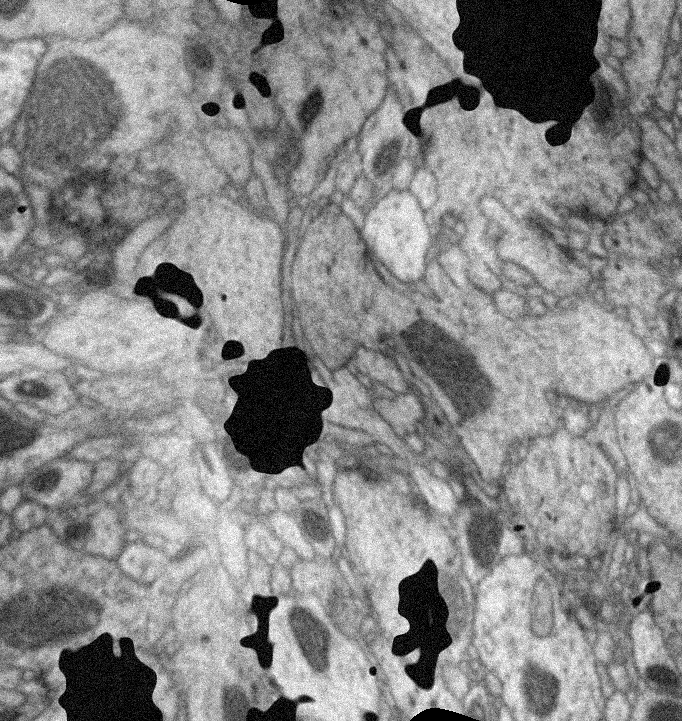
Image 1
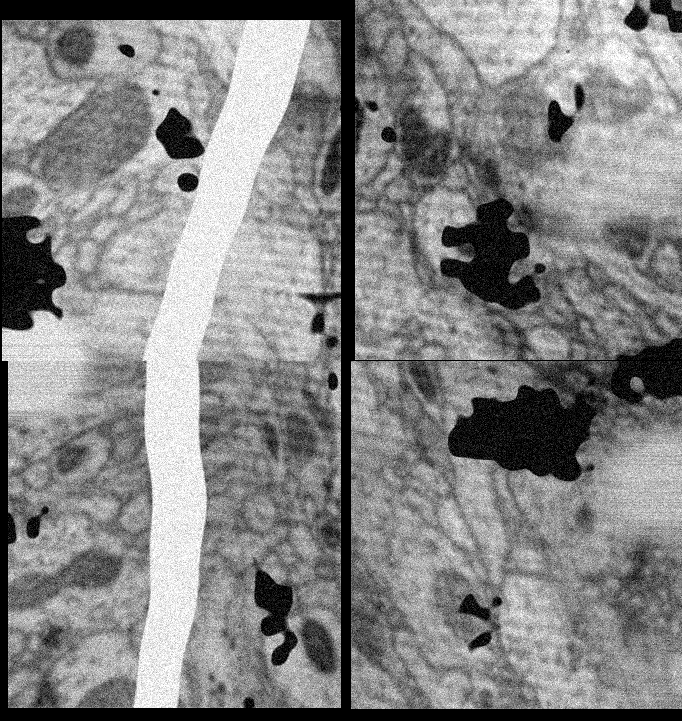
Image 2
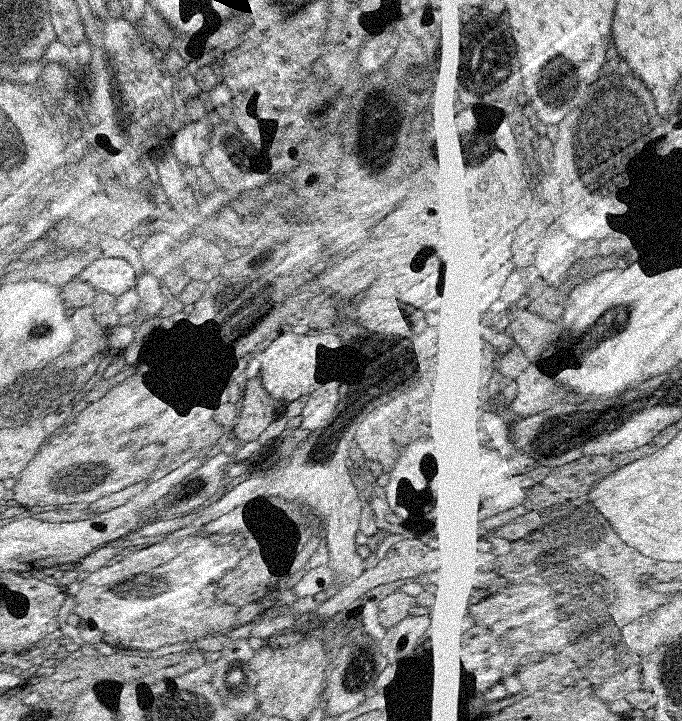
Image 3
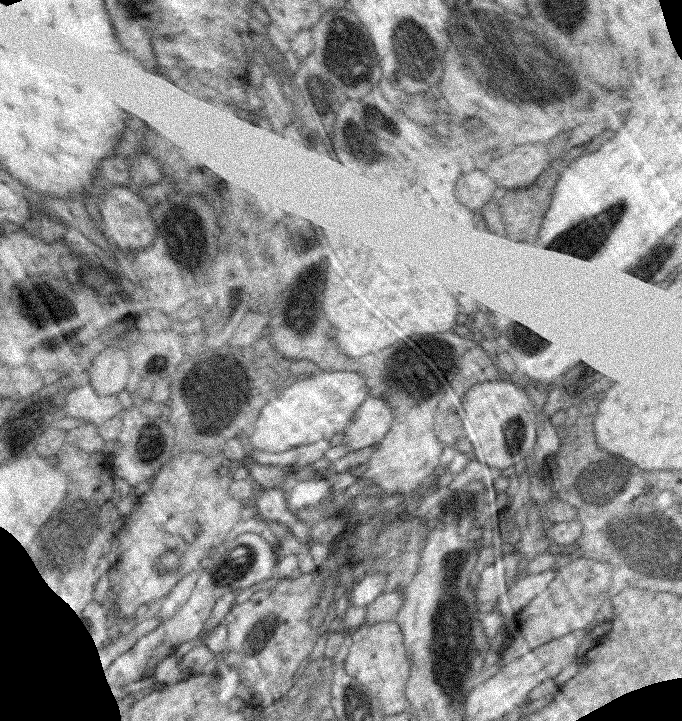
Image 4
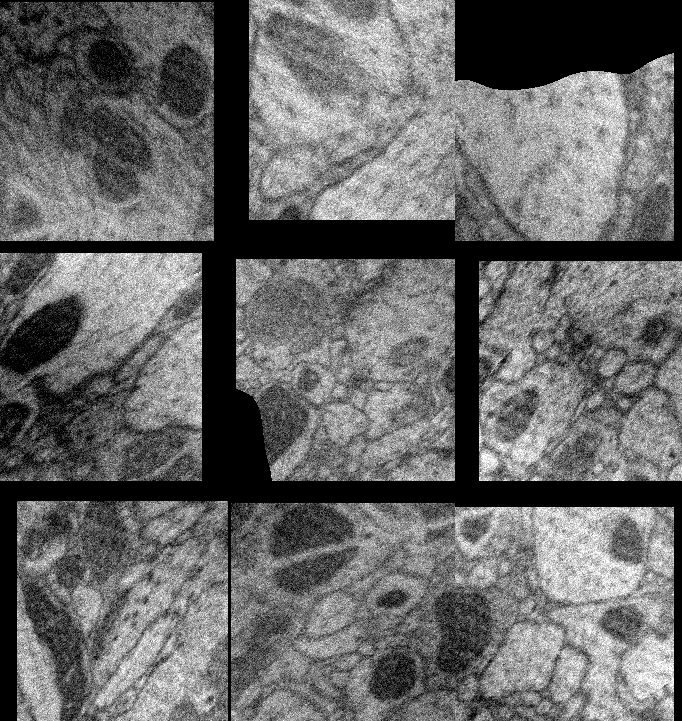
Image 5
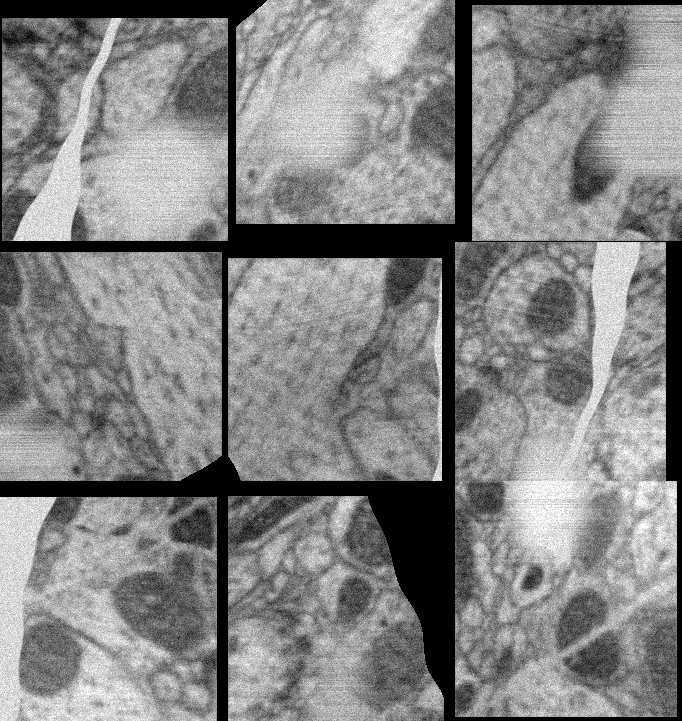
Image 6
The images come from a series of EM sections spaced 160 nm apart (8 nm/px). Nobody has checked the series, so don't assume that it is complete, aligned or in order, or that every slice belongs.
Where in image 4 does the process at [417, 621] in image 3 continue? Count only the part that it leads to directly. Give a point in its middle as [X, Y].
[523, 591]

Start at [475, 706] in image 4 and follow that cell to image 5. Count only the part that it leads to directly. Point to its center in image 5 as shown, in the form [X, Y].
[135, 665]

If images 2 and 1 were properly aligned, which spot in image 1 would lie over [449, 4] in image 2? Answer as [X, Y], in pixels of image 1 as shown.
[418, 2]

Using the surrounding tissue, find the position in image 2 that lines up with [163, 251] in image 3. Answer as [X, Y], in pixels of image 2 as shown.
[264, 522]

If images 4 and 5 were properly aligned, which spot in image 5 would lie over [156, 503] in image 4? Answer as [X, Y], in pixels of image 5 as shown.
[382, 283]

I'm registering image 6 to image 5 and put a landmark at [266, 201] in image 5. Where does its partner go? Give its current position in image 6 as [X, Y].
[425, 302]

